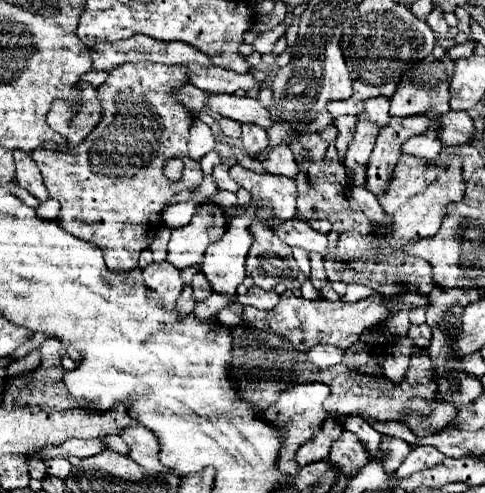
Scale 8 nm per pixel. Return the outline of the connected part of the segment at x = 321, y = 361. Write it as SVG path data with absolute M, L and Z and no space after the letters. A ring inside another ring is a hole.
M316 346L316 348L310 348L304 352L312 364L316 364L318 368L330 368L334 364L340 364L342 362L342 350L340 348L334 348L334 346Z

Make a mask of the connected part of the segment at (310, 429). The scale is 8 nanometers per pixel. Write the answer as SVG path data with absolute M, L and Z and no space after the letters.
M304 382L304 384L294 384L290 388L286 388L278 402L274 406L270 406L264 416L266 420L270 420L272 424L278 424L278 426L284 426L288 430L288 438L286 438L286 444L282 446L282 452L280 452L280 460L278 460L278 466L284 474L298 474L298 464L292 462L294 460L294 454L296 450L306 444L310 438L314 438L320 428L322 428L322 422L326 418L326 410L322 408L324 400L330 396L330 386L328 384L322 384L322 382Z

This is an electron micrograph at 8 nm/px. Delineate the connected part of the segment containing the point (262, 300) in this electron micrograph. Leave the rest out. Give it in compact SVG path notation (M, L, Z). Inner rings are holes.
M252 286L244 296L238 296L238 302L242 304L248 304L248 306L254 306L258 310L270 310L278 304L278 294L276 292L266 292L258 286Z

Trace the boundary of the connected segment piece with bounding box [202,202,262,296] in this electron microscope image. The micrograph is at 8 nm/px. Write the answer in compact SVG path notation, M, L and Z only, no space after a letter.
M250 202L248 206L242 206L242 208L240 208L240 214L236 214L236 216L230 218L230 224L228 224L224 236L222 236L218 242L214 242L214 244L208 246L206 256L204 256L204 260L202 260L202 272L206 274L206 278L208 278L208 282L212 284L214 292L224 292L224 294L234 296L234 294L236 294L236 288L242 284L242 280L244 280L244 276L246 276L246 272L244 272L246 254L248 254L250 244L252 244L252 240L254 240L254 234L250 232L250 224L258 218L256 214L258 214L260 210L262 210L262 208L258 208L258 204L254 204L254 202Z

